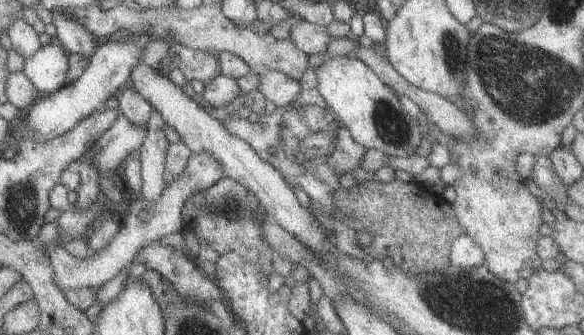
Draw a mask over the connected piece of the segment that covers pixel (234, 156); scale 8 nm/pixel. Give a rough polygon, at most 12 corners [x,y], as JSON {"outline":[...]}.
{"outline":[[146,64],[134,90],[192,154],[212,156],[270,222],[330,246],[280,172]]}

